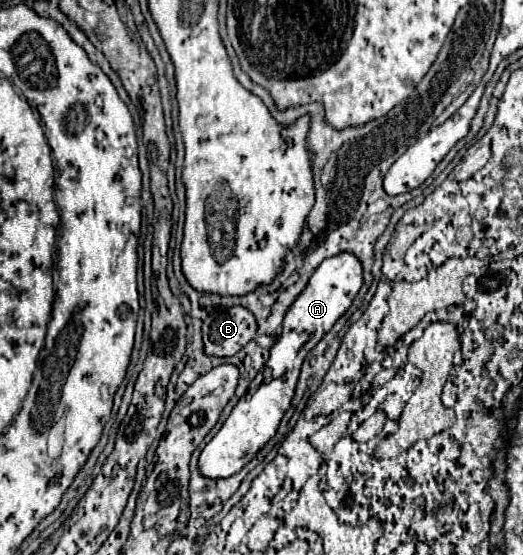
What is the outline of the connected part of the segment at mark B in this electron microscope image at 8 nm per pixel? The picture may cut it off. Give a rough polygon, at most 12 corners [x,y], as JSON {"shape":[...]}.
{"shape":[[247,308],[203,320],[205,354],[233,356],[255,336]]}

